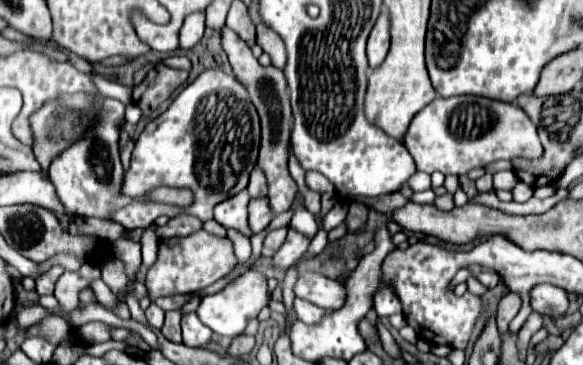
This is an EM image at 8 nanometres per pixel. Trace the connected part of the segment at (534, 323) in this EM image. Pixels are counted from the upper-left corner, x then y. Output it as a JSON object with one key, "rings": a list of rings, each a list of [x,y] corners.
{"rings":[[[536,311],[530,313],[530,317],[526,319],[526,323],[522,325],[520,329],[520,335],[518,335],[518,343],[522,349],[526,349],[526,345],[530,343],[530,337],[542,327],[542,315],[538,315]]]}

